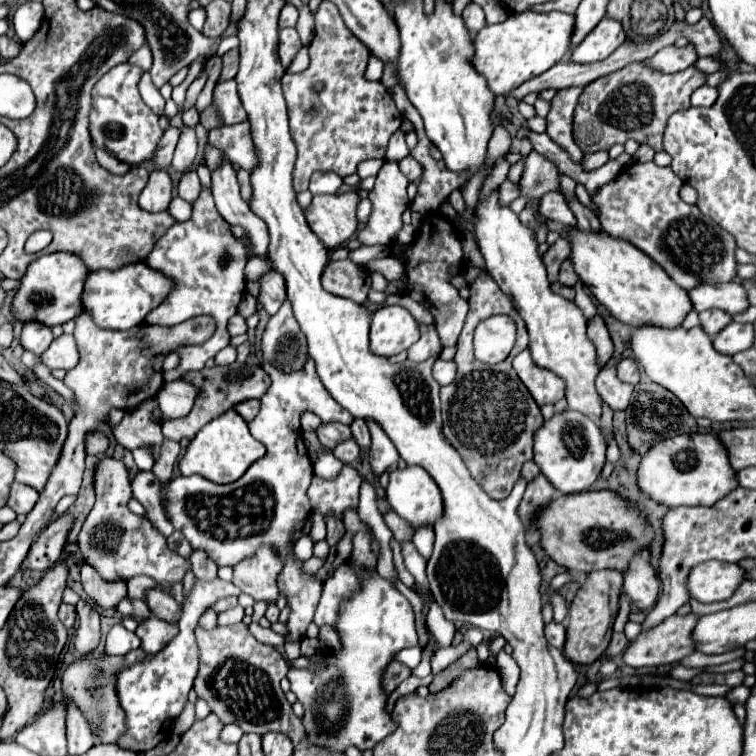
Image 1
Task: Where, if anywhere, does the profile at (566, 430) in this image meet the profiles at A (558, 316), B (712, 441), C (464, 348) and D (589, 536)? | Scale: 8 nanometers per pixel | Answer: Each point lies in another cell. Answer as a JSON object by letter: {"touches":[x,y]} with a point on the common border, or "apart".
{"A":{"touches":[583,413]},"B":"apart","C":{"touches":[533,438]},"D":{"touches":[573,493]}}

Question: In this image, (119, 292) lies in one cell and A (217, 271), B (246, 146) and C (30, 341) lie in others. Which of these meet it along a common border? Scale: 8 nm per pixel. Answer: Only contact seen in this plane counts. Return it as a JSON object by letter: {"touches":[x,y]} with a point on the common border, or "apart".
{"A":{"touches":[167,294]},"B":"apart","C":"apart"}

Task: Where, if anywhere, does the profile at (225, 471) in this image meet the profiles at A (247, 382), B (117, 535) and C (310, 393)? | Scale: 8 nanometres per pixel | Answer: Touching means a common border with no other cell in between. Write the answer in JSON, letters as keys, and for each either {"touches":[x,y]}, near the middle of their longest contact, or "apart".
{"A":{"touches":[210,421]},"B":"apart","C":{"touches":[230,481]}}

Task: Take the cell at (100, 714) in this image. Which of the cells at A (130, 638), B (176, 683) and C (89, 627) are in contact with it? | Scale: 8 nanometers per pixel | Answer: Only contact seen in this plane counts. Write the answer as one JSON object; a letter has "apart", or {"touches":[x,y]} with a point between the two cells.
{"A":{"touches":[121,656]},"B":{"touches":[117,696]},"C":{"touches":[86,655]}}

